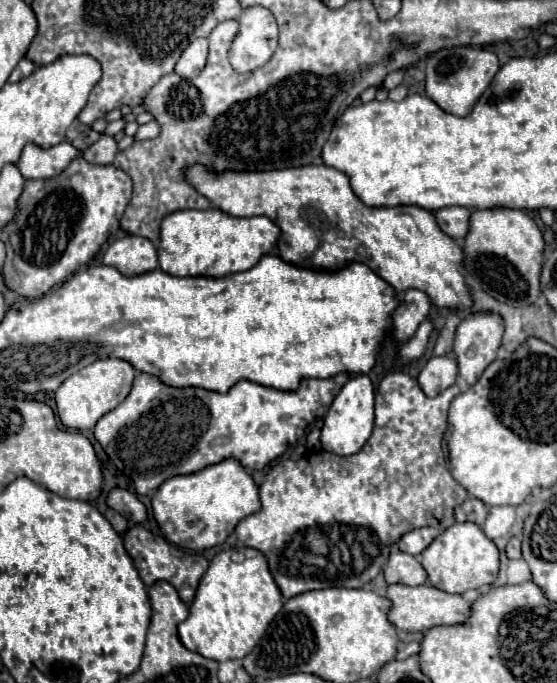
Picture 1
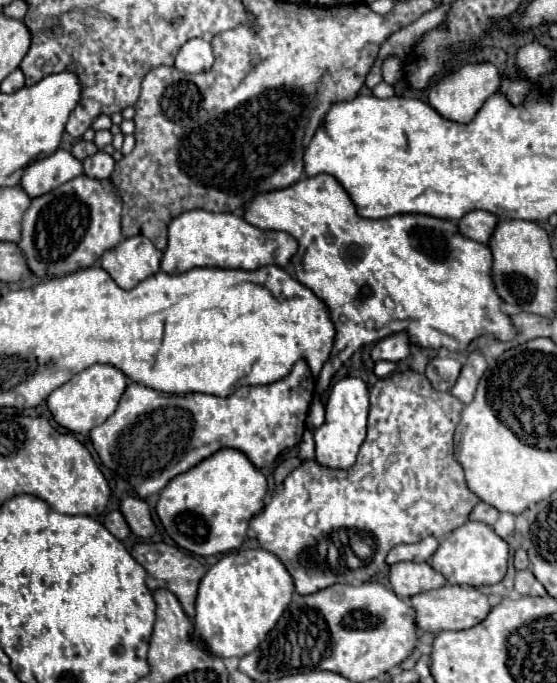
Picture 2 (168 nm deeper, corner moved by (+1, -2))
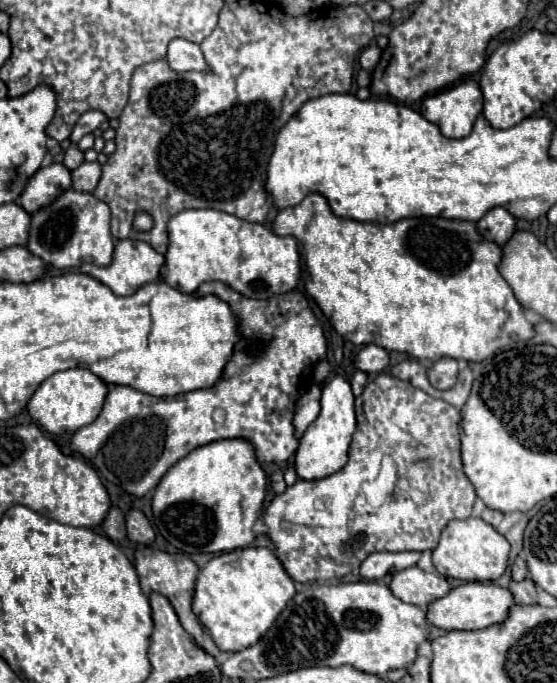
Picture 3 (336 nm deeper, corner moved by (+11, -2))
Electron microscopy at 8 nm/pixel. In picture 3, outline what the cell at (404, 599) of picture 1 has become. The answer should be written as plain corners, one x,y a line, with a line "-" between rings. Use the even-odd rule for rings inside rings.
463,583
459,587
453,587
449,595
433,601
427,607
427,615
429,615
431,625
441,627
445,631
453,631
453,629
487,629
491,625
503,623
513,605
515,605
513,593
505,587
499,587
495,583

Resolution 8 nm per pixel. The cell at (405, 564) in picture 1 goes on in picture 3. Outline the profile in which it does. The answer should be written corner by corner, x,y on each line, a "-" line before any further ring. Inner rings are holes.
409,567
393,575
391,591
405,603
427,607
435,599
445,597
451,591
451,585
445,577
437,573
425,573
419,567

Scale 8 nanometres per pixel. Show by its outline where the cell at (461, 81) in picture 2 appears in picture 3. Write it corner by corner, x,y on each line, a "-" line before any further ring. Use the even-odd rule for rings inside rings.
473,79
437,91
429,95
421,105
421,115
427,121
435,123
439,131
449,139
467,137
481,111
481,89

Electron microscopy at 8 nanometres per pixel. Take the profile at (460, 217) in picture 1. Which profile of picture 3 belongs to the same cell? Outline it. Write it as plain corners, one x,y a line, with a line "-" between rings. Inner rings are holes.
495,207
477,221
477,227
485,239
493,239
499,245
505,245
517,231
517,219
503,207

